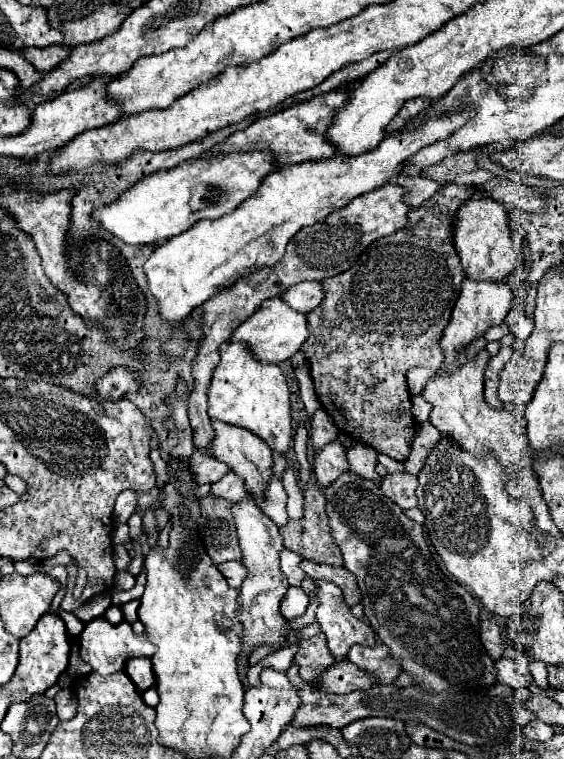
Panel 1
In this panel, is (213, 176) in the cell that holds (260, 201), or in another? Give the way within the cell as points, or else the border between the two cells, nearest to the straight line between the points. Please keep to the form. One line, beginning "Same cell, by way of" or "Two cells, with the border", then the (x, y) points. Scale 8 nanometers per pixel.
Two cells, with the border (192, 227), (192, 225), (204, 219), (216, 220), (228, 213), (233, 213), (240, 203), (248, 200), (256, 193), (264, 177), (276, 169)

